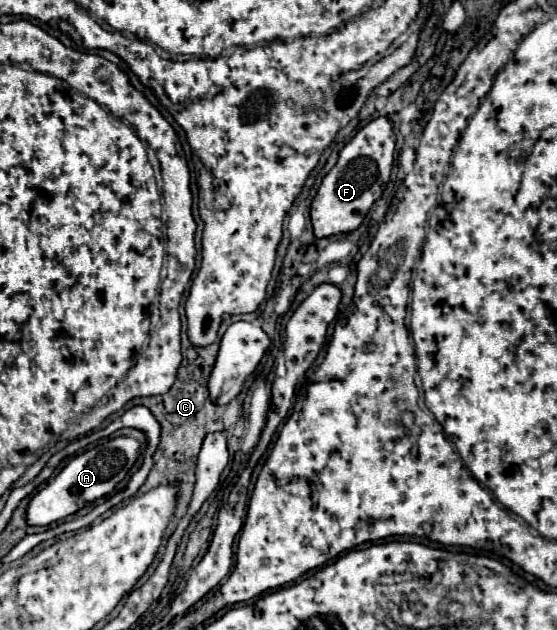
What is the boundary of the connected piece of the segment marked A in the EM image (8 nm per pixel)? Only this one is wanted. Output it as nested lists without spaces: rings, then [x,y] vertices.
[[[115,438],[109,442],[103,442],[95,448],[89,448],[77,456],[71,458],[71,462],[55,476],[51,478],[29,502],[25,518],[29,526],[49,526],[57,520],[67,518],[69,514],[75,514],[81,510],[87,502],[99,500],[113,492],[113,488],[129,474],[137,460],[139,444],[133,438]]]

